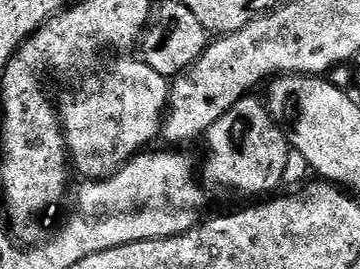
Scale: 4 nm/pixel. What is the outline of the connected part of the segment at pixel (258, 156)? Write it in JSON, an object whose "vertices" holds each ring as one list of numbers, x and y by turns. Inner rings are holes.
{"vertices":[[254,95,242,98,240,103,236,103,236,107,232,107,232,111,225,113,206,132,204,138,206,162,203,165,201,162,200,165,200,177,207,186,214,184,223,185,226,189,235,189,238,193,247,193,248,196,254,197,250,199,258,199,263,195,273,194,275,192,273,189,278,184,283,184,286,168,292,163,292,150,283,126,275,121,265,104,259,98,257,101,256,98,257,96]]}

